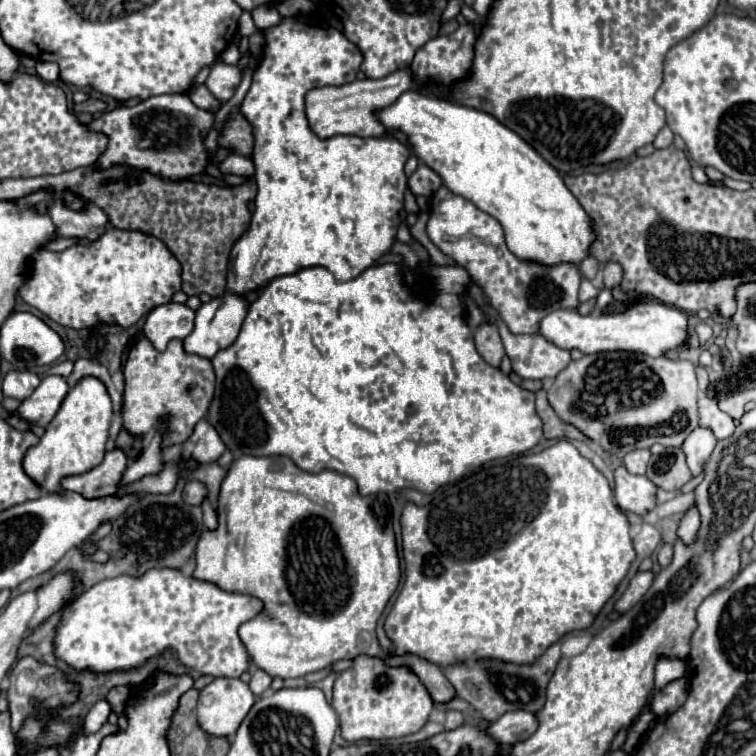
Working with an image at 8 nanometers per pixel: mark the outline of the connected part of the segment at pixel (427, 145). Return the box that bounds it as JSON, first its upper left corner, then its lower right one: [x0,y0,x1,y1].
[378,89,594,267]

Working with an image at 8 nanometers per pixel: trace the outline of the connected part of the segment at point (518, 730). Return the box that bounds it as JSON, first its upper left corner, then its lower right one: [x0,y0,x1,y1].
[488,711,538,745]

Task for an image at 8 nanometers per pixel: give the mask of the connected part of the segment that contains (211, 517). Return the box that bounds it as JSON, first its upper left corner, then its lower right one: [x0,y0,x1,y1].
[202,499,216,529]

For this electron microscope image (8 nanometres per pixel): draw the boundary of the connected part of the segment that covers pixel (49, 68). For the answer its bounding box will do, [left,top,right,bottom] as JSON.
[36,61,58,81]

